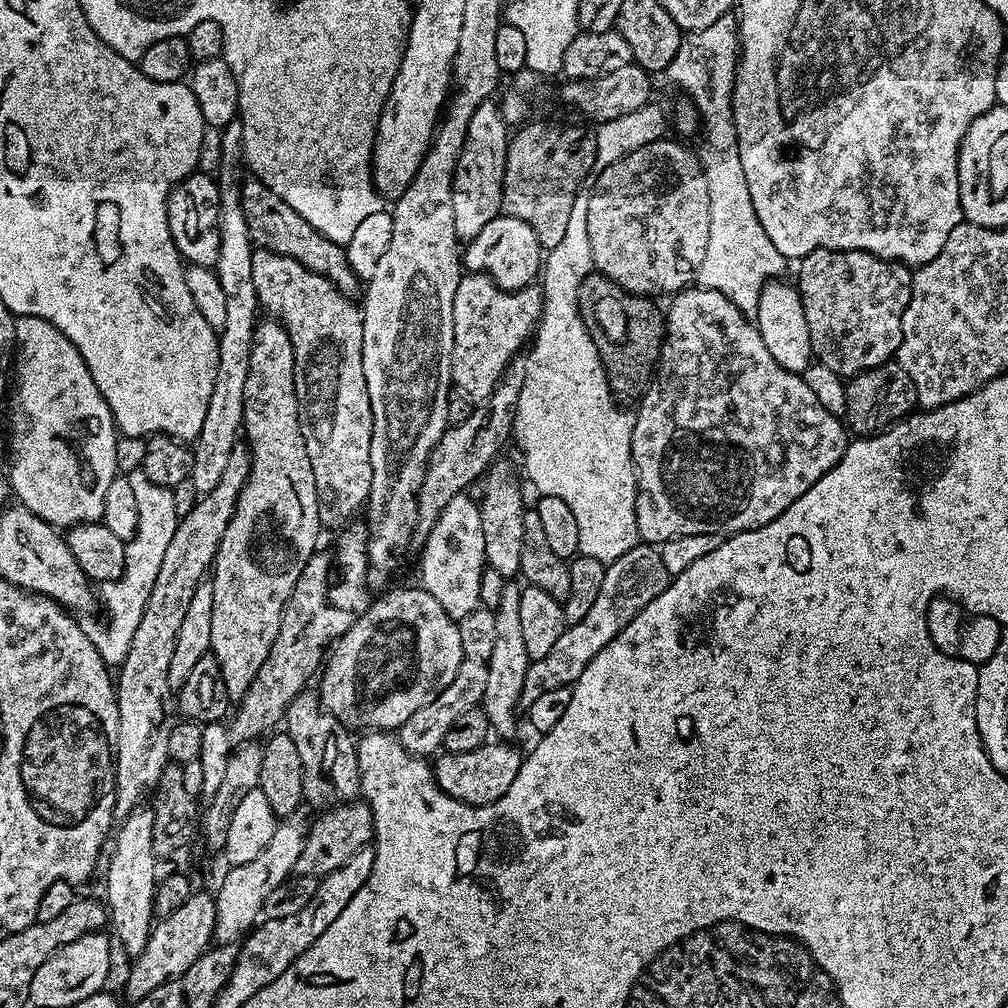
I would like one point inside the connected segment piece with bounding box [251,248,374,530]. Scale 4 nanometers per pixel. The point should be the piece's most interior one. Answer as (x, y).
(324, 327)

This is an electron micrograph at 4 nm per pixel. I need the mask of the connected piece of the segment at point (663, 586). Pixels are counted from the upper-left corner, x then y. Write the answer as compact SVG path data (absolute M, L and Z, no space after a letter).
M637 543L636 547L631 548L626 554L622 554L622 558L607 565L602 578L602 591L598 593L594 606L586 613L586 618L582 618L582 622L573 624L565 630L562 638L558 638L558 642L554 642L554 647L550 650L550 654L546 654L546 658L538 658L529 663L520 691L520 708L528 709L542 694L546 694L546 690L558 690L575 684L578 678L582 678L582 670L586 670L586 666L590 666L594 654L598 654L598 650L607 646L647 604L654 602L654 598L658 598L658 594L662 594L662 590L666 590L669 583L670 577L666 566L662 566L660 553L650 544Z

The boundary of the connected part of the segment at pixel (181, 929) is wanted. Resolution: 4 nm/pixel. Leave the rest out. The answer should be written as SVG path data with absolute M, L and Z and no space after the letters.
M200 890L193 891L190 898L174 914L156 920L151 926L149 940L145 948L131 962L132 969L128 972L128 981L124 984L123 995L129 996L132 1002L146 998L150 990L158 990L168 980L178 978L178 974L186 974L194 962L207 952L216 935L216 902Z

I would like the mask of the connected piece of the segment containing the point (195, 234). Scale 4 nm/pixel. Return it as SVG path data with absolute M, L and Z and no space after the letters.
M203 170L189 174L170 190L168 199L168 225L174 246L189 265L215 269L219 252L219 198L220 185Z

